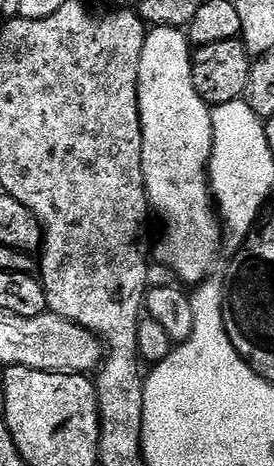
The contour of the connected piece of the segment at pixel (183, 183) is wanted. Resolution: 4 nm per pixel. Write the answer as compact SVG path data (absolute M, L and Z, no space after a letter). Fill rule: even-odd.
M155 26L145 35L143 44L143 56L139 56L139 80L137 81L137 95L139 96L139 120L141 121L141 131L143 132L143 184L147 188L149 205L152 213L161 221L161 235L157 238L157 258L174 274L176 281L181 284L193 282L200 284L210 277L213 261L217 258L217 253L223 246L223 223L215 209L214 199L211 197L211 183L209 181L209 157L213 155L213 111L209 103L204 102L195 92L195 80L191 76L193 67L193 56L189 40L184 29L176 26Z

